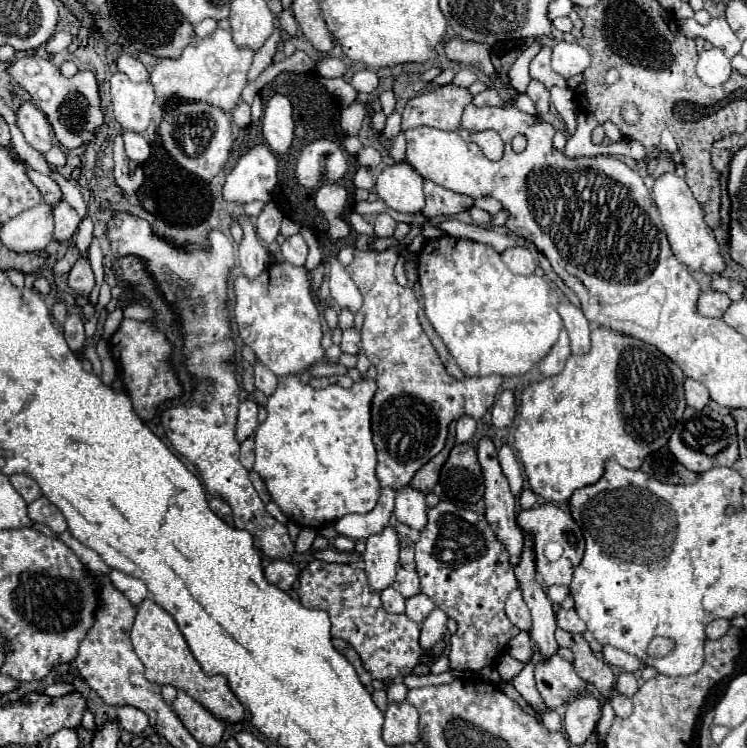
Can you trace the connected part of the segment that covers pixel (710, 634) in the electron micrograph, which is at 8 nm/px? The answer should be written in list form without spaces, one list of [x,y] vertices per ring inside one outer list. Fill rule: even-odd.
[[[713,620],[709,626],[707,626],[707,638],[709,640],[719,640],[727,634],[729,630],[729,620]]]

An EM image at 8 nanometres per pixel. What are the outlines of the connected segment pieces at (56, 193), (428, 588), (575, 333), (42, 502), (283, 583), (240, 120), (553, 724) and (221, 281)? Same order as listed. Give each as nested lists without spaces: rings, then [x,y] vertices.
[[[11,150],[11,154],[13,154],[13,158],[17,158],[17,162],[21,162],[25,168],[27,168],[27,174],[29,174],[29,180],[41,190],[41,196],[43,196],[43,202],[45,204],[49,204],[49,206],[57,206],[57,202],[61,202],[63,200],[63,196],[61,196],[61,188],[59,188],[59,184],[51,178],[51,176],[45,176],[45,174],[39,174],[39,172],[35,172],[33,168],[29,168],[17,154],[15,154],[15,150]]]
[[[439,502],[427,510],[427,526],[421,530],[421,538],[415,544],[415,562],[421,578],[421,592],[427,594],[437,608],[441,608],[449,618],[457,622],[457,632],[451,636],[451,668],[455,670],[481,670],[485,666],[495,666],[497,660],[507,650],[507,644],[521,630],[509,622],[505,616],[505,600],[519,586],[509,564],[509,552],[503,542],[493,534],[487,518],[473,510],[457,508],[451,502]]]
[[[563,302],[557,308],[559,316],[563,318],[563,326],[571,340],[573,354],[587,354],[589,352],[589,322],[583,316],[581,308],[573,306],[571,302]]]
[[[45,496],[37,498],[35,502],[31,502],[27,506],[27,512],[29,512],[29,518],[33,522],[41,522],[45,526],[49,526],[53,532],[65,532],[67,530],[67,522],[63,518],[63,514],[59,512],[57,506],[53,506]]]
[[[275,560],[265,568],[265,578],[281,590],[289,590],[297,580],[297,570],[285,560]]]
[[[239,102],[233,110],[233,122],[239,126],[239,128],[247,128],[249,122],[251,122],[251,108],[247,102]]]
[[[543,710],[543,712],[539,712],[539,716],[541,716],[541,722],[543,722],[543,726],[547,730],[553,732],[553,730],[561,728],[561,718],[559,718],[559,714],[555,710]]]
[[[115,214],[115,220],[109,222],[107,236],[109,236],[111,250],[113,250],[115,256],[135,254],[135,256],[145,258],[147,270],[159,282],[159,288],[163,290],[165,298],[175,306],[175,312],[179,314],[183,330],[185,330],[185,348],[183,348],[183,352],[187,356],[187,368],[193,374],[195,394],[193,394],[193,402],[191,404],[169,408],[169,410],[163,412],[161,422],[167,428],[169,442],[173,444],[173,448],[185,460],[189,460],[190,465],[193,465],[187,469],[193,472],[200,480],[207,500],[209,501],[209,496],[217,496],[217,498],[225,500],[231,506],[231,510],[233,510],[235,526],[247,530],[253,536],[255,548],[263,556],[267,556],[267,558],[291,556],[293,554],[293,542],[291,542],[291,538],[287,534],[287,528],[267,514],[265,504],[261,502],[261,498],[257,496],[253,484],[249,482],[249,472],[239,462],[239,442],[235,440],[235,422],[237,422],[237,408],[239,408],[239,384],[235,380],[235,366],[231,364],[231,358],[235,354],[235,344],[231,340],[229,312],[227,312],[227,304],[225,304],[227,302],[227,278],[229,278],[231,268],[235,266],[235,254],[233,254],[231,242],[221,232],[213,230],[213,232],[209,232],[209,242],[211,242],[209,250],[189,248],[187,252],[181,252],[181,250],[173,248],[169,242],[165,242],[163,238],[155,236],[145,220],[135,218],[131,214]]]

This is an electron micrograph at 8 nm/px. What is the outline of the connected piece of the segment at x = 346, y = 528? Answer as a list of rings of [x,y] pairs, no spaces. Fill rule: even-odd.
[[[383,488],[377,506],[369,514],[363,514],[363,516],[349,514],[349,516],[337,520],[333,524],[333,528],[339,534],[349,536],[353,540],[361,540],[361,538],[367,538],[371,534],[377,534],[389,524],[389,516],[393,512],[393,498],[395,498],[395,490]]]

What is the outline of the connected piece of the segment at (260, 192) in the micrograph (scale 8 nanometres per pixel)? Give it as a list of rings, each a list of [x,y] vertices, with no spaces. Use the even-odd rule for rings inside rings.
[[[259,144],[241,156],[237,166],[229,172],[223,186],[223,198],[239,204],[255,200],[269,202],[275,184],[277,158],[265,144]]]

